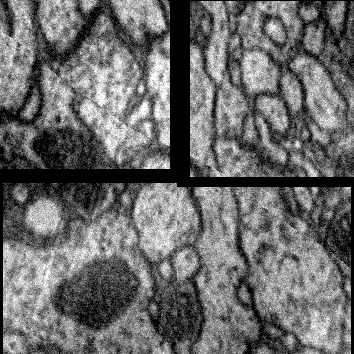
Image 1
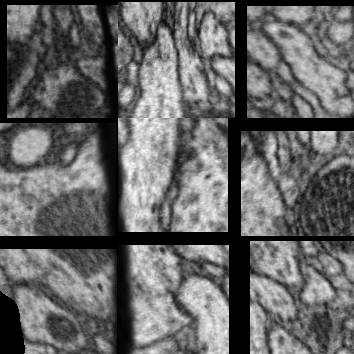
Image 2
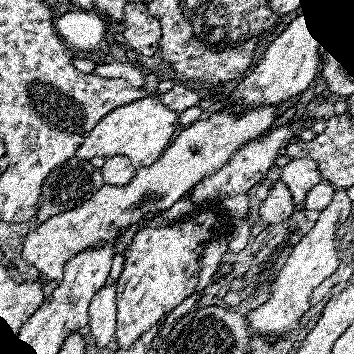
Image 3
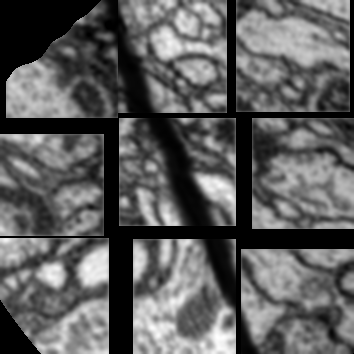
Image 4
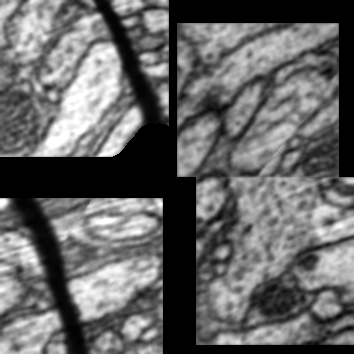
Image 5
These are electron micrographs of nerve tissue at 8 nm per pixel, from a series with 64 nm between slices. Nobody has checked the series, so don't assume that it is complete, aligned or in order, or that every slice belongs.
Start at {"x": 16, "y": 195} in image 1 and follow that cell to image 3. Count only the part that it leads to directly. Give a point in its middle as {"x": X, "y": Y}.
{"x": 110, "y": 3}

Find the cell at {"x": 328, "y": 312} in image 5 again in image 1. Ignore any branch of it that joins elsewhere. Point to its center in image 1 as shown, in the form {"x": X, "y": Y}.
{"x": 183, "y": 265}

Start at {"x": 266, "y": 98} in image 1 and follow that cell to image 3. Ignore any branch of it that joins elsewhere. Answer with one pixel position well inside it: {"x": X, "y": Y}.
{"x": 279, "y": 207}

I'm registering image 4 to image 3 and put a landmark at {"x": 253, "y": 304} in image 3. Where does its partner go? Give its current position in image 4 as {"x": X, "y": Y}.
{"x": 293, "y": 64}

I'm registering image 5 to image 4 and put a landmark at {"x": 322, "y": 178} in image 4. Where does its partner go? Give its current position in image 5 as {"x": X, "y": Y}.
{"x": 298, "y": 114}

